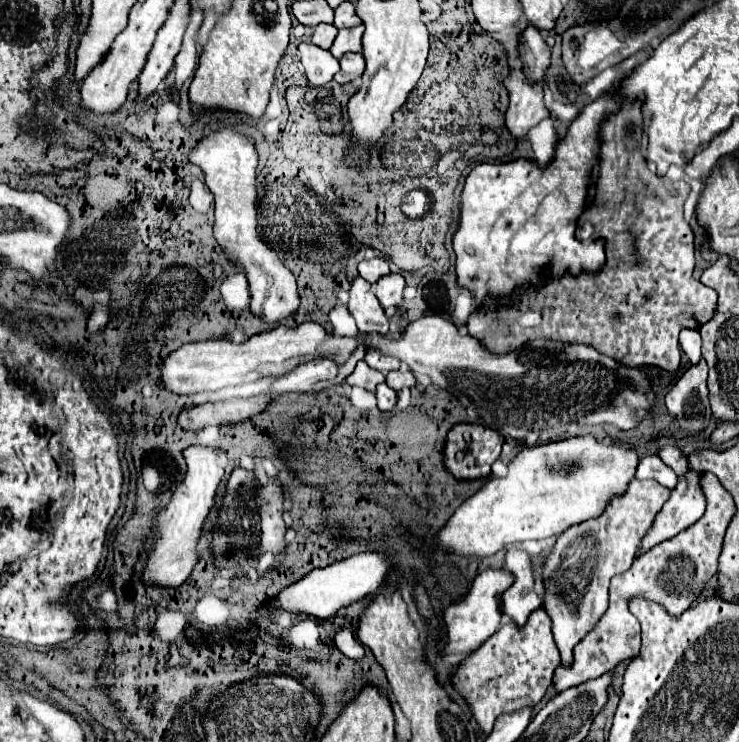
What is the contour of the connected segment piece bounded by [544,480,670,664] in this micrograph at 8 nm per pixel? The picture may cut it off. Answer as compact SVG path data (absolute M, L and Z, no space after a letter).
M632 480L626 492L614 496L598 518L584 520L558 536L544 570L544 608L552 618L552 632L562 664L570 664L574 644L582 640L582 636L594 626L594 620L602 616L602 610L608 608L610 578L630 568L644 534L652 528L656 514L668 498L670 488L660 482Z

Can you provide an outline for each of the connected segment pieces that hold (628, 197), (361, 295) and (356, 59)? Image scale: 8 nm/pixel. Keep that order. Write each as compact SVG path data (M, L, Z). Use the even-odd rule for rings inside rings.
M624 104L622 110L614 116L610 116L600 130L600 166L598 166L598 179L595 186L593 201L586 206L584 216L580 216L577 225L582 226L590 222L594 227L593 240L606 238L606 268L598 276L582 274L578 278L562 276L562 280L556 280L554 284L546 284L538 296L522 296L518 304L538 306L542 312L542 324L536 328L522 328L516 320L510 316L510 310L502 310L498 314L490 314L490 308L486 312L474 312L468 316L466 328L472 338L476 338L486 350L492 354L508 354L514 352L526 342L534 338L552 338L556 342L570 342L570 344L586 344L596 348L598 352L618 360L620 364L628 368L638 366L660 366L664 370L678 370L680 364L680 346L678 346L678 334L682 328L700 328L706 320L710 320L710 312L714 312L716 292L714 288L704 286L700 280L692 278L694 272L694 232L690 224L684 220L684 202L688 198L690 186L686 182L674 182L670 178L658 178L654 176L648 166L644 164L640 142L644 136L644 124L642 124L642 112L640 104ZM634 176L648 178L648 184L642 186L638 192L638 184L634 184Z
M356 278L350 288L350 300L348 310L356 318L358 330L362 334L366 332L378 332L386 334L390 320L384 314L382 304L378 304L378 298L372 292L372 284L368 284L364 278Z
M350 52L340 58L340 72L334 76L334 80L338 84L346 84L346 82L352 82L354 78L362 76L362 72L364 72L364 56L360 52L358 54Z

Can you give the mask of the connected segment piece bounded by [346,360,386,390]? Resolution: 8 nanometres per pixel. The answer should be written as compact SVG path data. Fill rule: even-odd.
M360 360L354 368L354 372L346 378L346 384L348 386L360 386L364 390L376 390L376 386L384 380L386 380L386 376L382 372L370 368L364 360Z

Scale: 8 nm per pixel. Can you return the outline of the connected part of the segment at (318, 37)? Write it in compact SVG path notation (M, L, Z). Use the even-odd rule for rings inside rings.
M318 24L316 30L314 30L314 34L312 34L312 42L314 42L316 46L328 50L328 48L332 46L334 38L336 38L336 32L338 32L338 30L334 28L334 24Z

